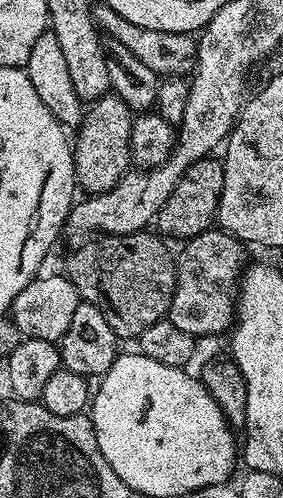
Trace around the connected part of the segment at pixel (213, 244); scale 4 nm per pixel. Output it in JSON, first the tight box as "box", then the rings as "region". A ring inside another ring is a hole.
{"box":[166,226,245,338],"region":[[[218,226],[191,237],[177,252],[175,289],[166,319],[185,330],[185,334],[202,338],[226,333],[237,319],[237,289],[244,271],[245,245],[236,236],[230,236]]]}

